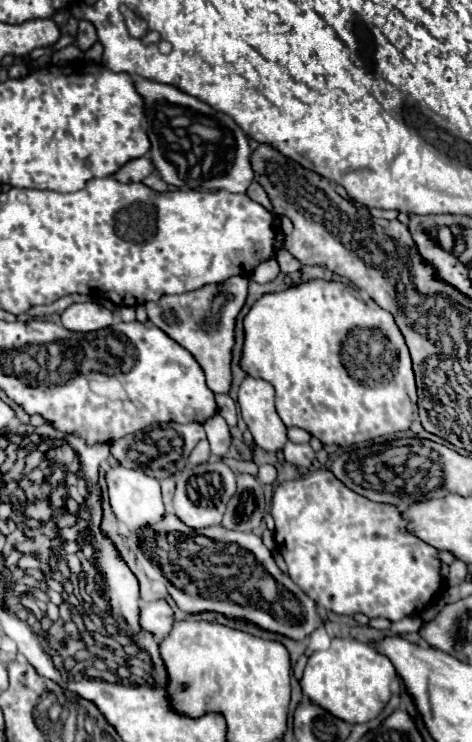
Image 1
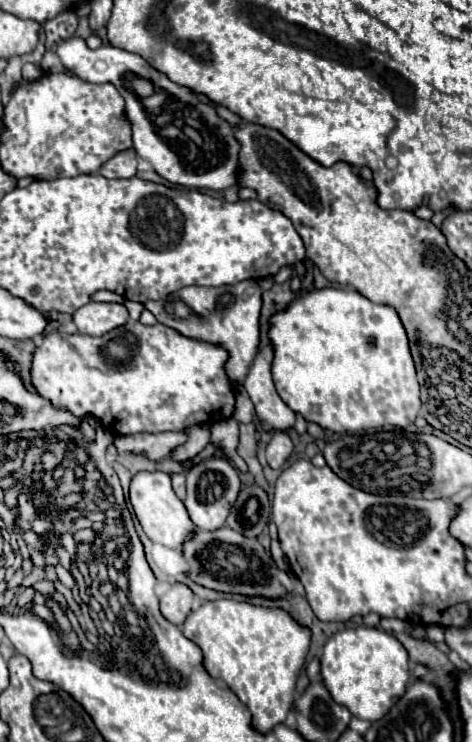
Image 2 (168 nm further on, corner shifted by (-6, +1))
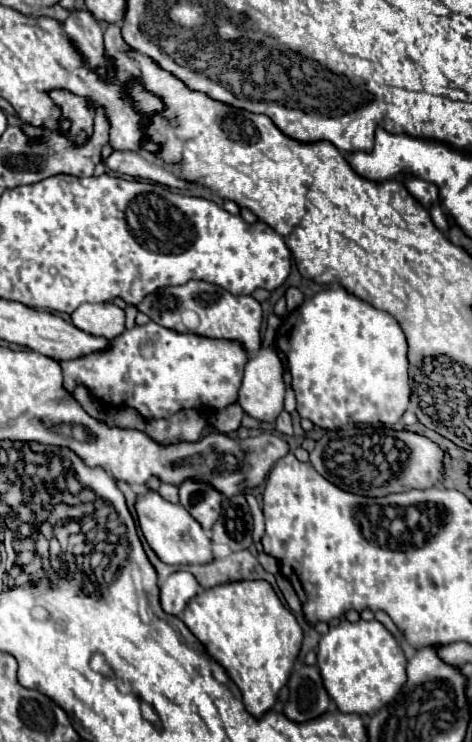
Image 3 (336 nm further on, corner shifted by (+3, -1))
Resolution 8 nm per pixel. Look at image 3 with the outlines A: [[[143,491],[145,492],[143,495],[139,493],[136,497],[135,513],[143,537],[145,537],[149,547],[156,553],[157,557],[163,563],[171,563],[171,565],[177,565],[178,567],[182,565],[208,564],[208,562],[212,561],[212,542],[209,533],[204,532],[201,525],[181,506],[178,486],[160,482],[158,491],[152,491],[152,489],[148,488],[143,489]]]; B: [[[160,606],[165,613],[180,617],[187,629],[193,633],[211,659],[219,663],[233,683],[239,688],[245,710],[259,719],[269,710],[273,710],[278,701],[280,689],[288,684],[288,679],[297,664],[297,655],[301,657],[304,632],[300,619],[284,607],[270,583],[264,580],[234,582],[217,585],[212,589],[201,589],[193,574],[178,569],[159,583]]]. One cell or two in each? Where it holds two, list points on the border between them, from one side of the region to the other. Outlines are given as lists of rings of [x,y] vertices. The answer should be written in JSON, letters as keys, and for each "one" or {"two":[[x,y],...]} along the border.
{"A":{"two":[[157,492],[167,500],[179,504]]},"B":{"two":[[200,588],[186,605],[180,616]]}}

